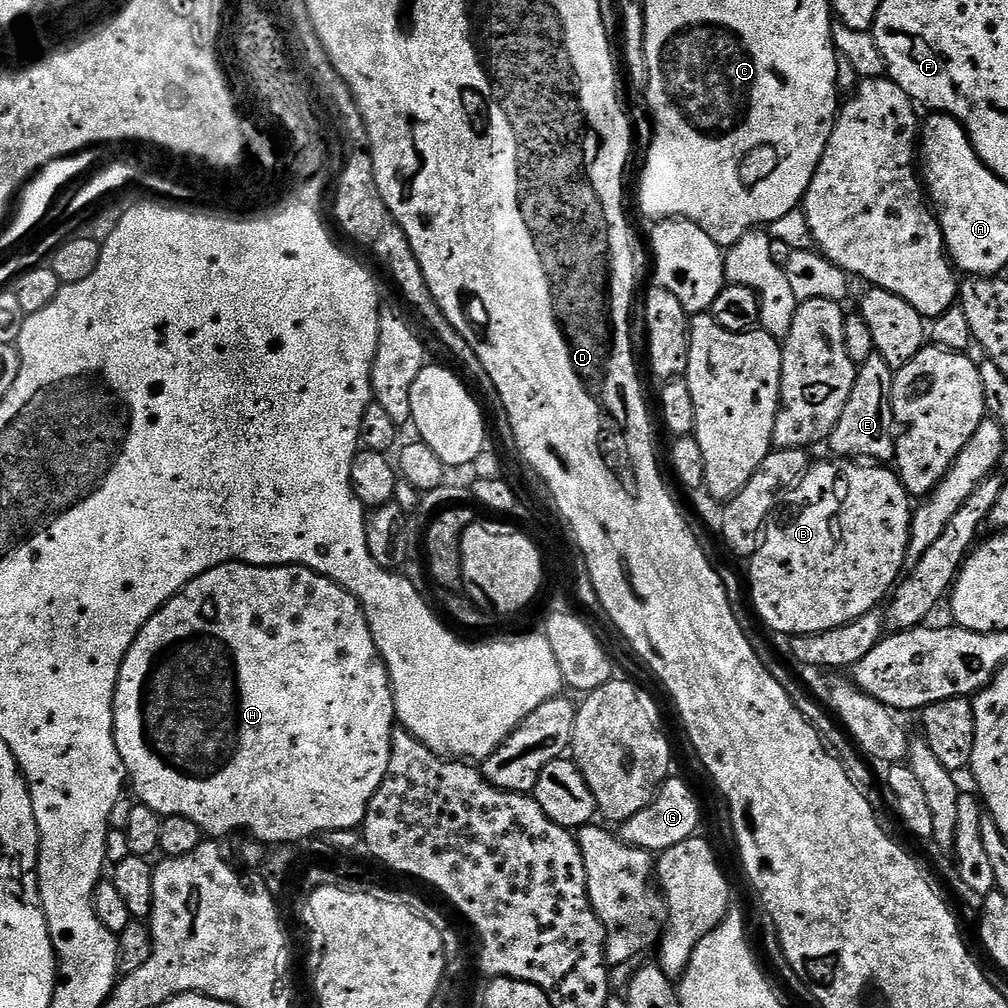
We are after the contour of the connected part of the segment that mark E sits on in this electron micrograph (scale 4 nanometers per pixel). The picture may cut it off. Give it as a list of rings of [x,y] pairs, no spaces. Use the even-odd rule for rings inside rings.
[[[871,356],[856,369],[854,389],[850,392],[846,407],[838,425],[828,437],[826,444],[838,458],[871,460],[880,464],[891,463],[896,454],[896,430],[893,418],[893,382],[894,369],[881,358]]]

